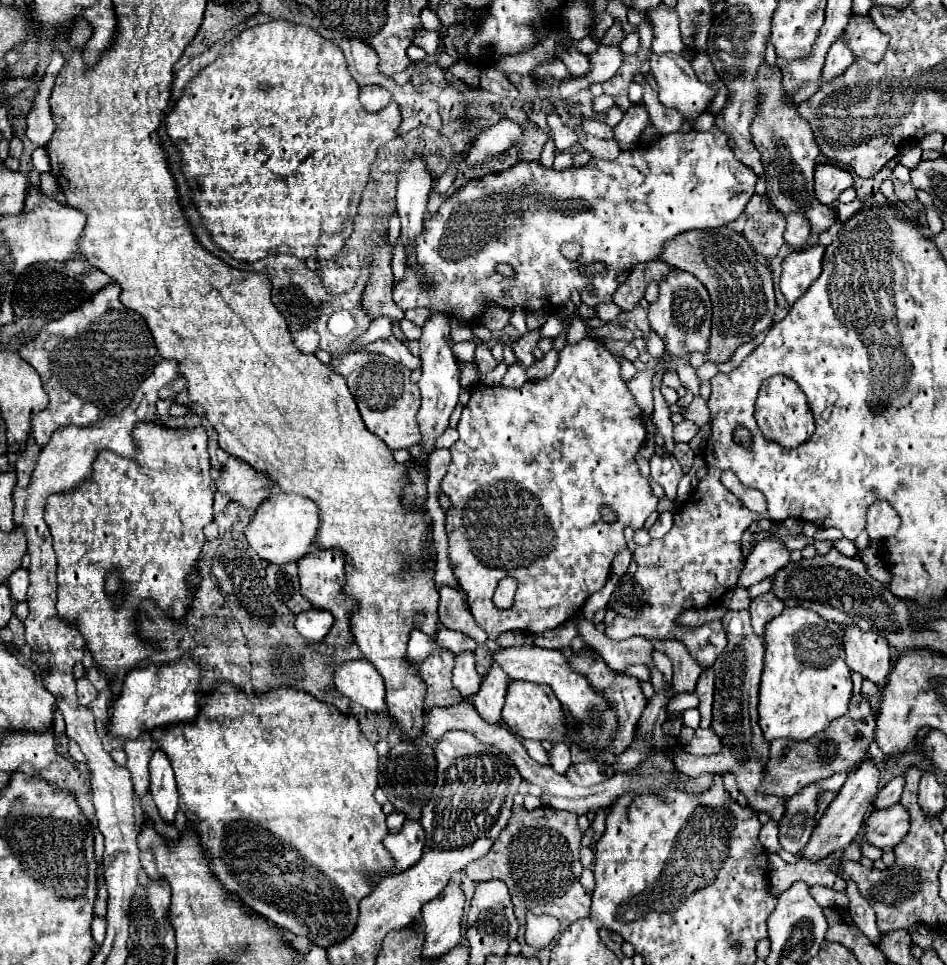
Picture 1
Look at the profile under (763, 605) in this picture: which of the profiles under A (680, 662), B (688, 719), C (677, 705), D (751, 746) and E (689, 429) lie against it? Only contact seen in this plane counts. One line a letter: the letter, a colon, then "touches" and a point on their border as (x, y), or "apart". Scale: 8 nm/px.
A: apart
B: apart
C: apart
D: touches (751, 625)
E: apart

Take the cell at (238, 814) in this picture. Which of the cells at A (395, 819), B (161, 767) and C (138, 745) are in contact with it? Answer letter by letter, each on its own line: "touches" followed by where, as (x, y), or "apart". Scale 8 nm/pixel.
A: touches (386, 824)
B: touches (173, 773)
C: touches (152, 739)

